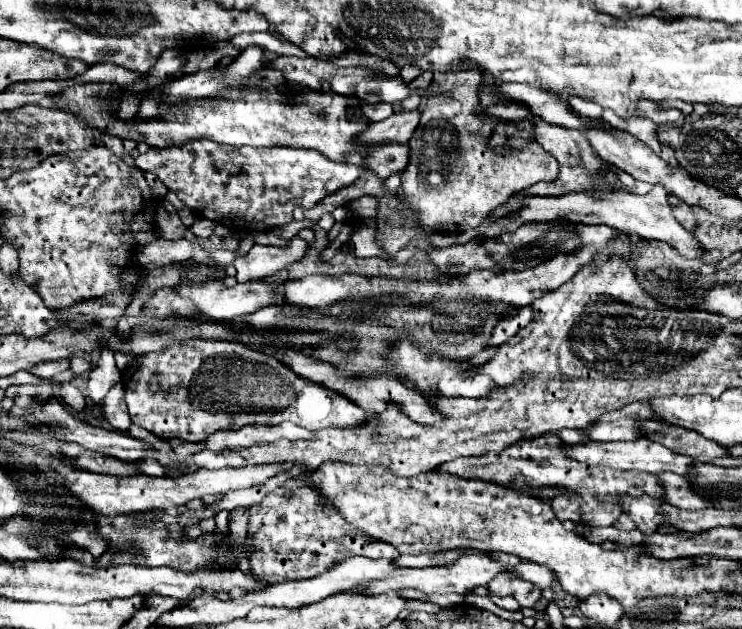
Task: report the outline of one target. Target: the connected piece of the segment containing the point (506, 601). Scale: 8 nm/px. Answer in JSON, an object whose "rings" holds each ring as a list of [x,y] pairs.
{"rings":[[[489,594],[488,598],[493,601],[497,606],[504,608],[509,611],[518,611],[521,609],[521,606],[513,597],[499,597],[493,594]]]}

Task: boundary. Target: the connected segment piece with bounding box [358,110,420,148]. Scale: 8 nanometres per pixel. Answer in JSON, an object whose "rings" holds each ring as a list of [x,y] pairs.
{"rings":[[[418,110],[392,114],[382,122],[368,124],[368,130],[362,132],[362,136],[358,136],[358,144],[366,144],[368,148],[374,144],[386,144],[386,142],[406,144],[418,126],[418,120],[420,120]]]}

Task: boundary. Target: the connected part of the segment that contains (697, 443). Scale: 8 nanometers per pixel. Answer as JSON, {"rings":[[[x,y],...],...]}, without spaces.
{"rings":[[[646,420],[640,426],[650,440],[664,444],[678,454],[694,456],[698,462],[710,462],[718,456],[726,456],[726,450],[720,444],[698,436],[698,432],[686,432],[686,428],[670,428],[670,424],[652,420]]]}

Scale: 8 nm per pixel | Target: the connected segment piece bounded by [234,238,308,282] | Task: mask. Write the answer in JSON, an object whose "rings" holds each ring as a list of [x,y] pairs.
{"rings":[[[294,238],[286,250],[274,248],[274,246],[260,246],[254,244],[250,252],[236,256],[234,268],[236,268],[236,280],[260,280],[266,276],[272,276],[286,268],[286,264],[298,260],[306,252],[306,242],[300,238]]]}

